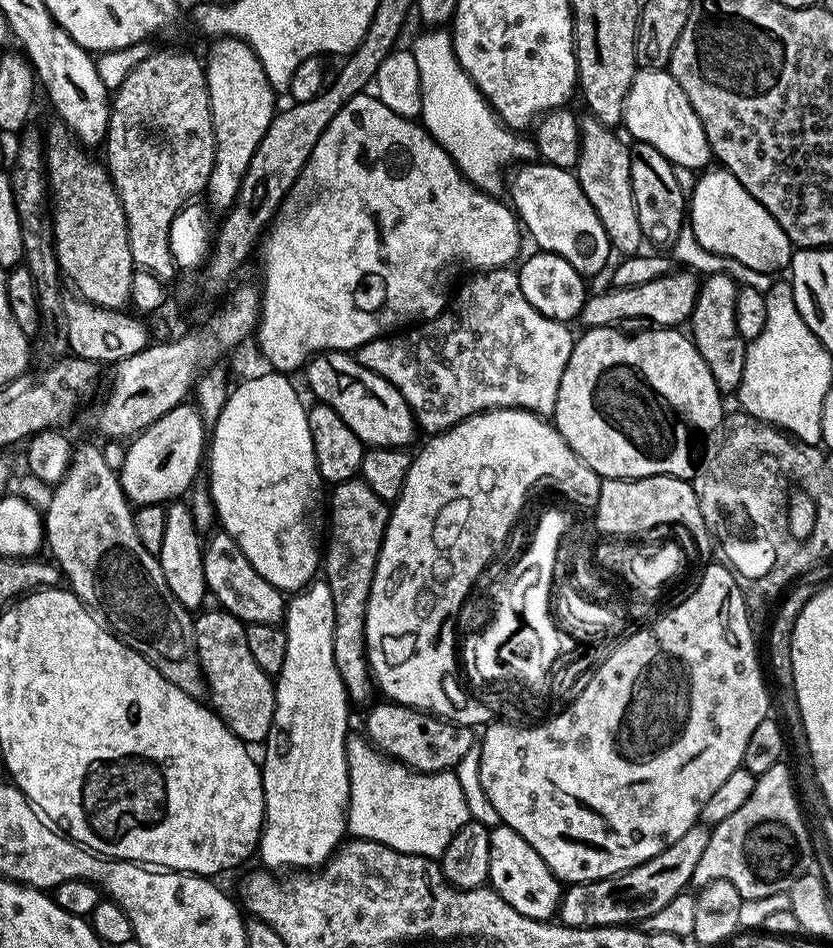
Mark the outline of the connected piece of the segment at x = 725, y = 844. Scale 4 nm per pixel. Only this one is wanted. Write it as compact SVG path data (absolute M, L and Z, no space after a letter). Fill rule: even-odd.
M784 762L775 764L766 774L758 776L750 798L746 798L730 818L711 829L706 850L694 867L691 883L697 889L715 880L725 880L744 900L768 898L788 893L790 886L813 867L809 821L798 799L793 769L786 765Z

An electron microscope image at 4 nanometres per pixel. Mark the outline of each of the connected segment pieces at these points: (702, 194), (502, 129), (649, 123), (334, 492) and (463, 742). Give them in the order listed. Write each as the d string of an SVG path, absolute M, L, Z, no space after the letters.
M719 166L701 171L695 177L690 199L686 204L686 220L690 225L690 235L696 239L697 245L703 248L705 253L712 255L713 252L716 256L724 256L725 261L737 260L750 270L773 274L779 274L783 268L785 271L792 263L794 245L790 242L790 238L786 238L782 226L778 226L778 222L768 213L766 206L758 203L744 189L742 182L738 182L738 178L734 178L734 174L725 172Z
M424 30L420 36L420 48L418 47L418 59L420 61L421 98L424 100L421 106L419 119L423 128L450 154L450 158L460 168L462 175L476 188L489 194L500 194L506 188L506 172L504 166L519 162L532 162L537 159L535 139L523 140L519 131L513 130L503 124L496 115L488 99L476 89L476 84L466 74L466 70L458 62L456 51L452 45L451 35L444 30Z
M667 70L637 71L634 82L626 94L626 106L622 128L633 137L633 141L649 144L668 159L672 165L684 166L693 170L704 170L709 167L708 160L713 159L706 130L702 130L702 121L694 114L686 90Z
M359 478L347 480L346 482L335 485L335 487L331 489L330 519L326 524L326 551L322 556L322 576L323 579L328 581L330 594L334 598L334 666L338 666L338 674L342 678L342 686L346 686L346 694L353 705L364 703L364 705L367 705L369 701L373 699L373 697L371 698L372 692L374 696L374 681L371 672L368 671L368 658L364 651L364 605L368 603L368 599L370 598L370 586L374 582L374 570L376 569L376 563L378 562L378 554L380 553L380 547L382 546L384 531L388 525L389 511L389 505L385 500L378 498L378 494L374 494L374 490L370 490L370 486L366 486L366 482Z
M373 703L367 709L369 712L364 720L363 731L379 752L400 761L407 768L415 768L417 772L446 772L455 769L456 764L465 757L466 750L474 743L473 729L467 724L453 724L431 712L420 712L417 708L407 708L401 704L380 703L384 704Z

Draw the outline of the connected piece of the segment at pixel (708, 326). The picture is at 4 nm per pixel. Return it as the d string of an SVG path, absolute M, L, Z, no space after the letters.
M724 270L713 276L703 277L690 317L692 345L698 350L698 354L702 354L702 362L710 366L710 374L714 374L714 382L722 394L735 393L739 389L742 370L746 367L746 341L738 334L738 322L734 322L737 287L737 281Z

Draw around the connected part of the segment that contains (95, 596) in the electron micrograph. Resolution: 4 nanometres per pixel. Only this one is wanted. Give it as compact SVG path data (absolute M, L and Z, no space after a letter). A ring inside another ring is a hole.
M76 444L72 453L72 460L68 463L68 469L59 484L52 488L52 500L48 503L48 507L43 509L42 523L44 525L44 535L46 537L46 548L50 553L51 559L61 570L63 579L66 581L67 587L71 592L87 606L92 609L93 613L111 631L115 632L124 643L131 646L138 654L142 654L153 664L153 666L166 677L170 682L174 682L174 686L178 686L178 690L182 690L186 694L190 694L198 701L205 699L208 683L204 680L204 671L200 665L200 659L196 653L196 625L194 616L189 609L184 607L182 602L178 602L178 598L172 593L172 585L166 582L164 577L164 565L154 554L150 554L150 550L146 550L146 546L142 546L138 534L134 531L134 518L132 517L134 508L128 499L128 495L122 490L120 485L120 477L114 464L104 457L104 452L96 444Z

